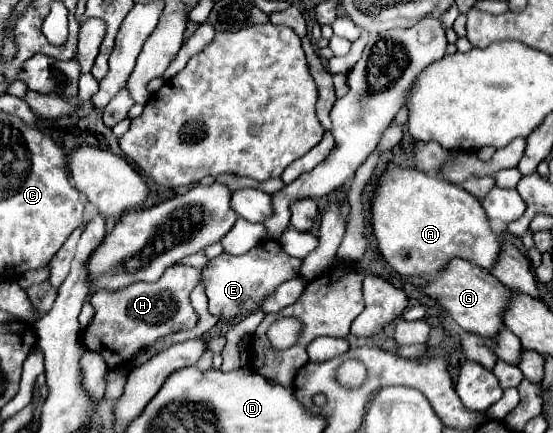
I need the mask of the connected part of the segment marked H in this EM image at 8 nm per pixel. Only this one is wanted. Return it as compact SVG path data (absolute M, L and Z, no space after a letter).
M173 265L155 283L137 281L119 291L95 291L89 299L95 307L95 315L89 327L83 331L85 349L103 355L107 367L117 369L129 363L137 351L155 343L157 339L175 331L193 329L197 319L193 319L189 295L199 283L199 273L201 269L189 265Z

